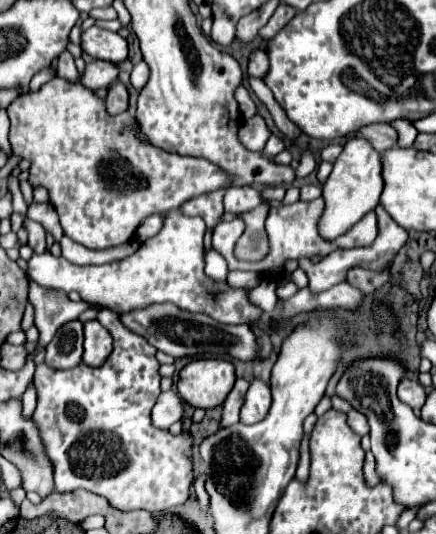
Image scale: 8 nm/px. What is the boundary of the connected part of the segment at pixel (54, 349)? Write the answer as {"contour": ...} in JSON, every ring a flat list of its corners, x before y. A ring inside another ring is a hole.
{"contour":[[70,321,46,347,46,363,54,369,70,369,82,361,82,323]]}

